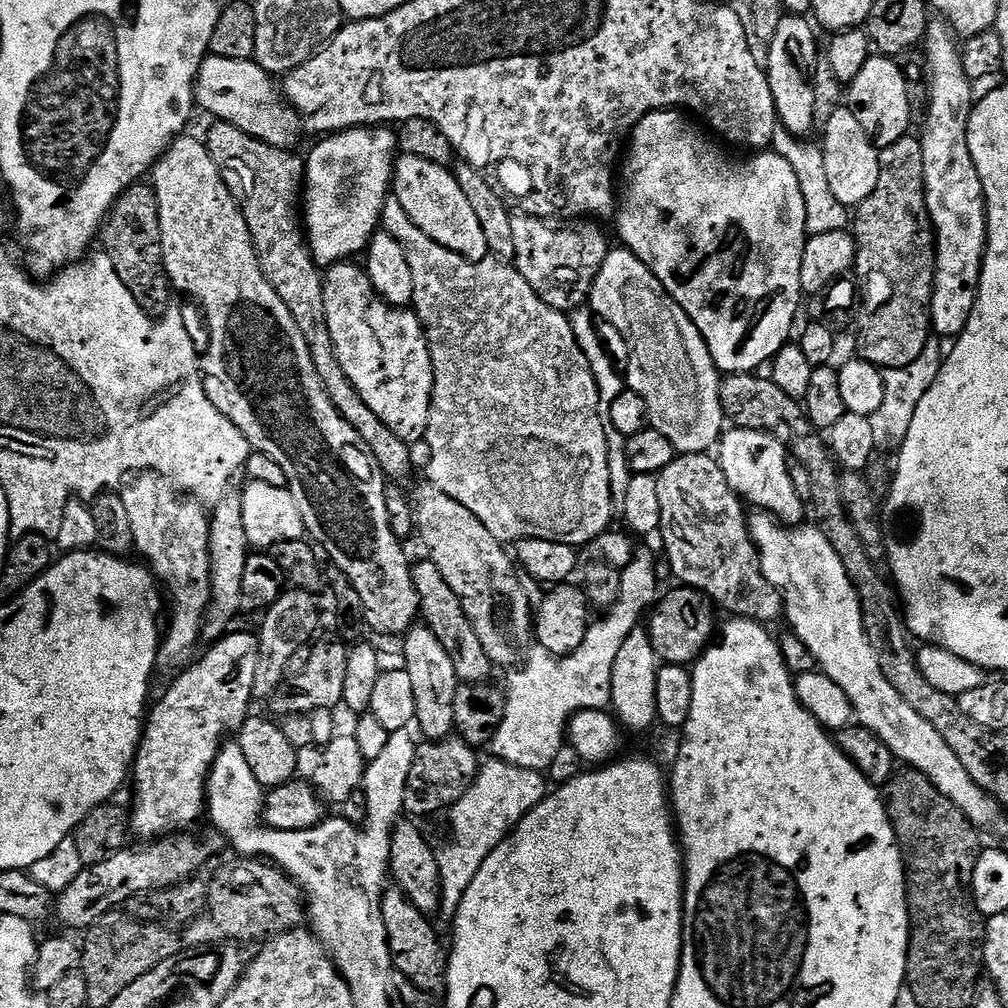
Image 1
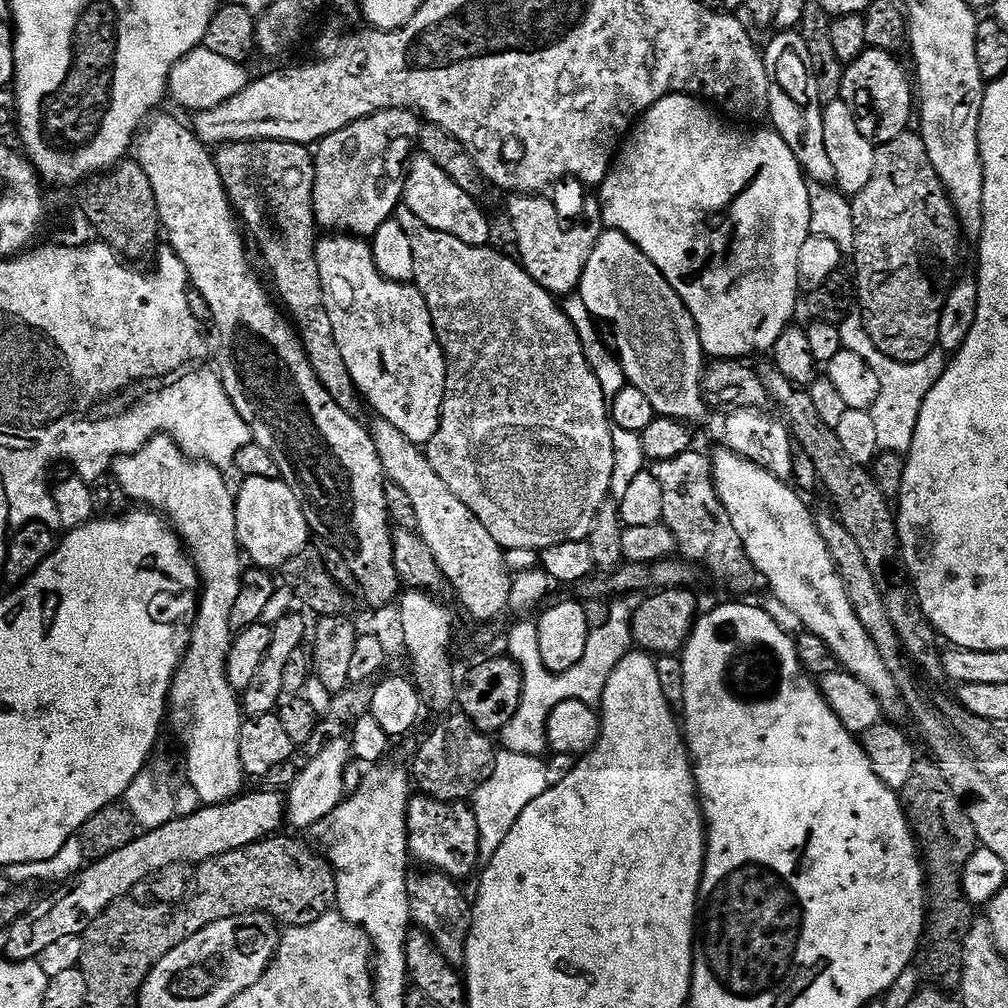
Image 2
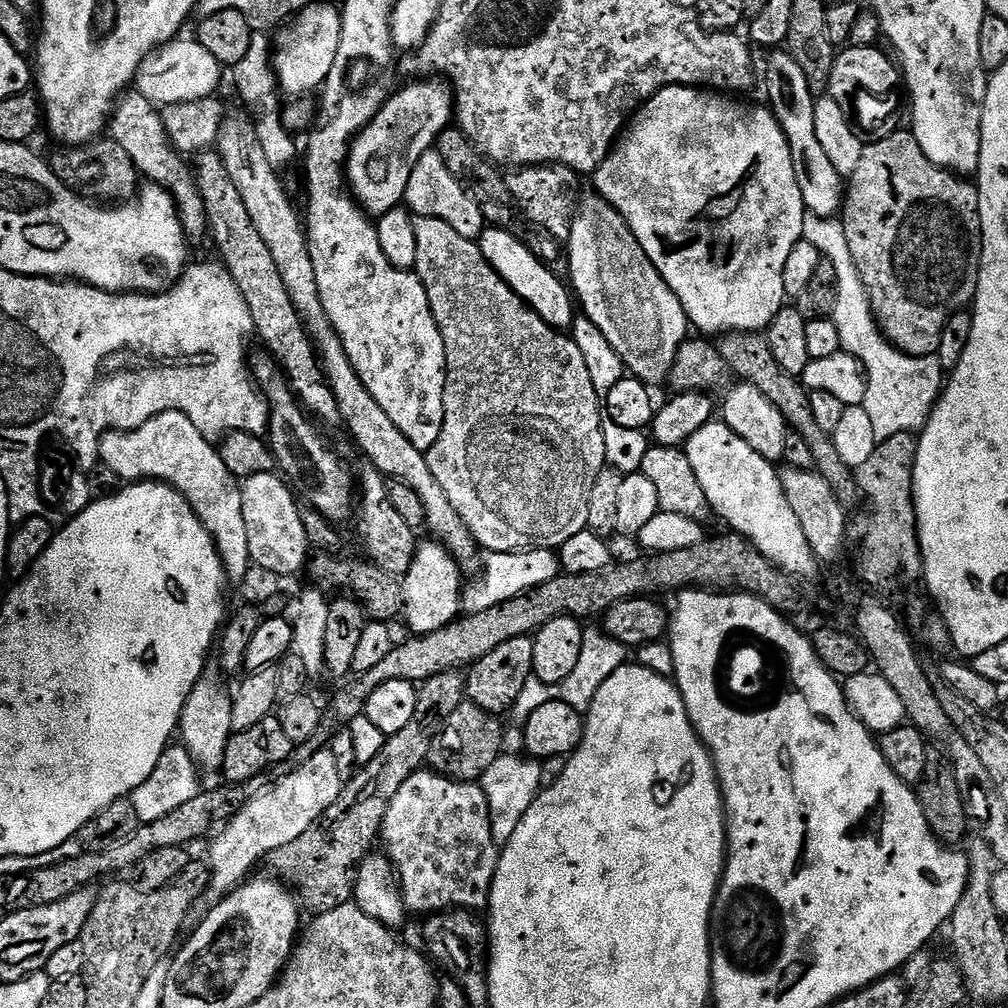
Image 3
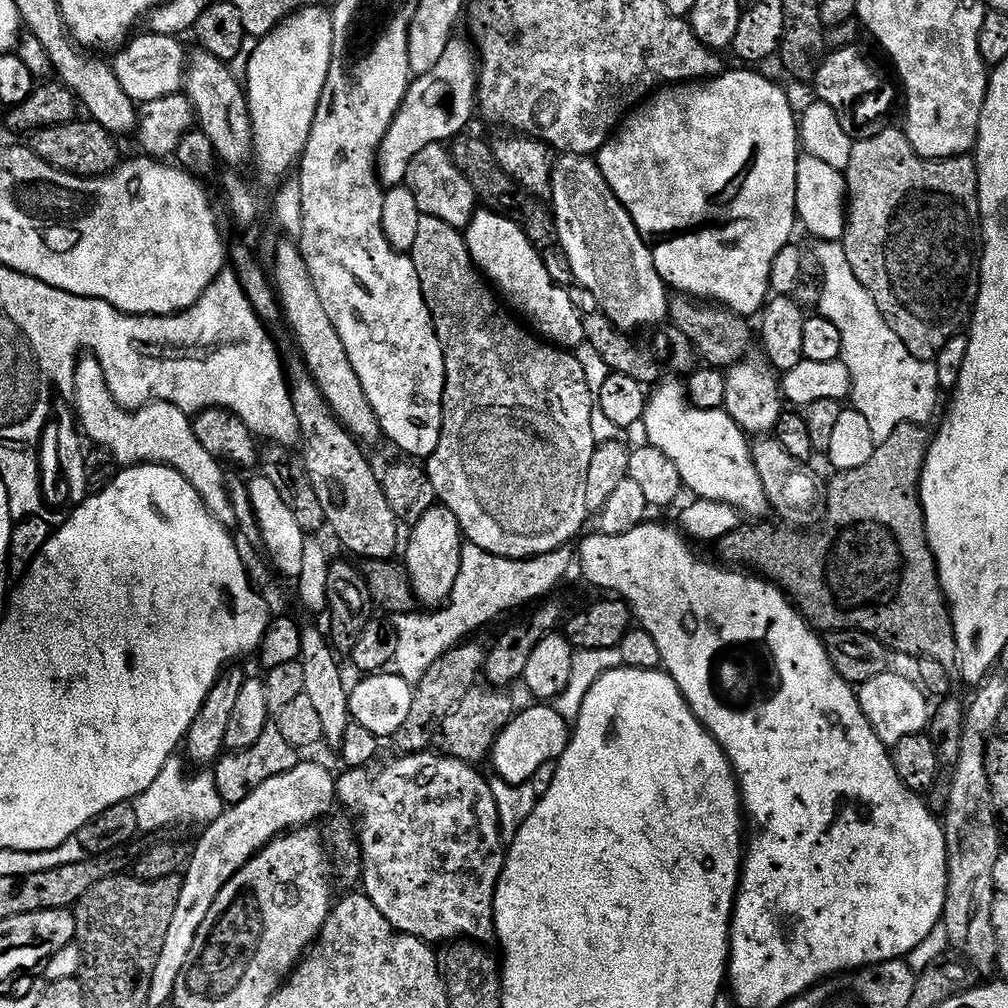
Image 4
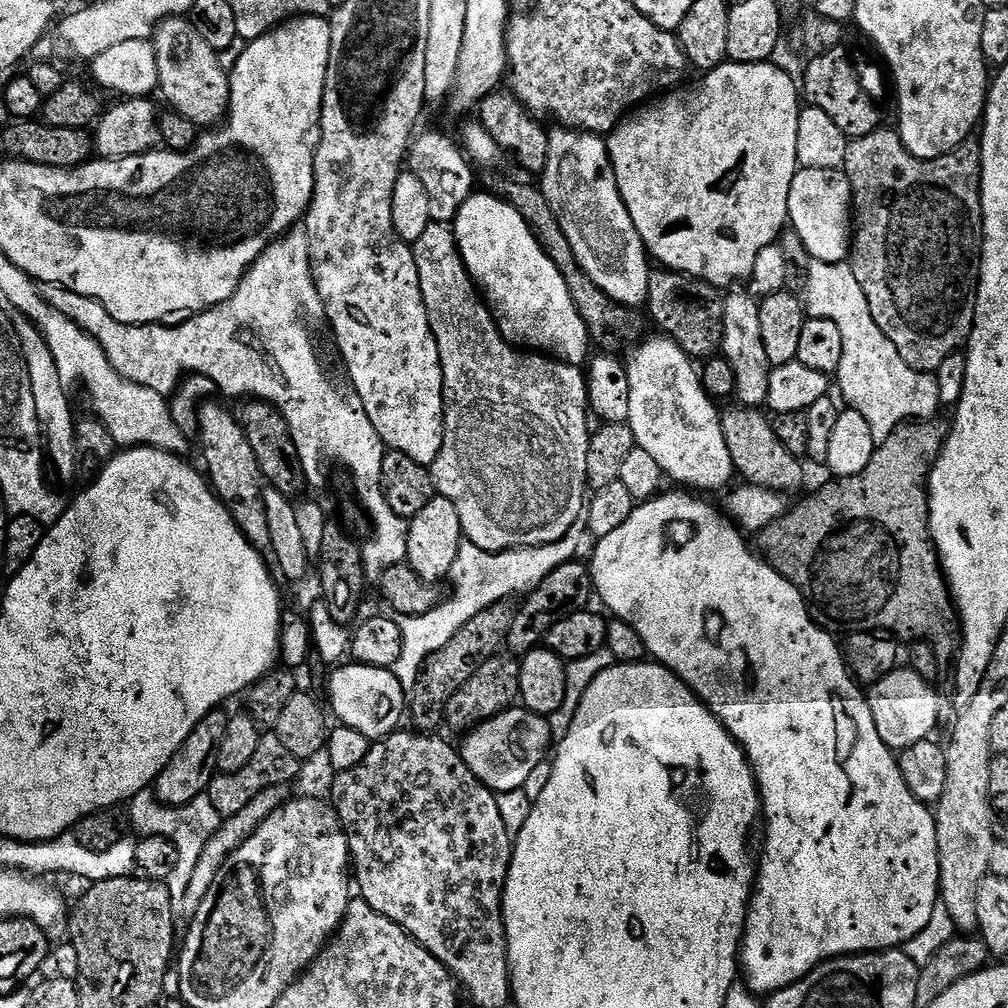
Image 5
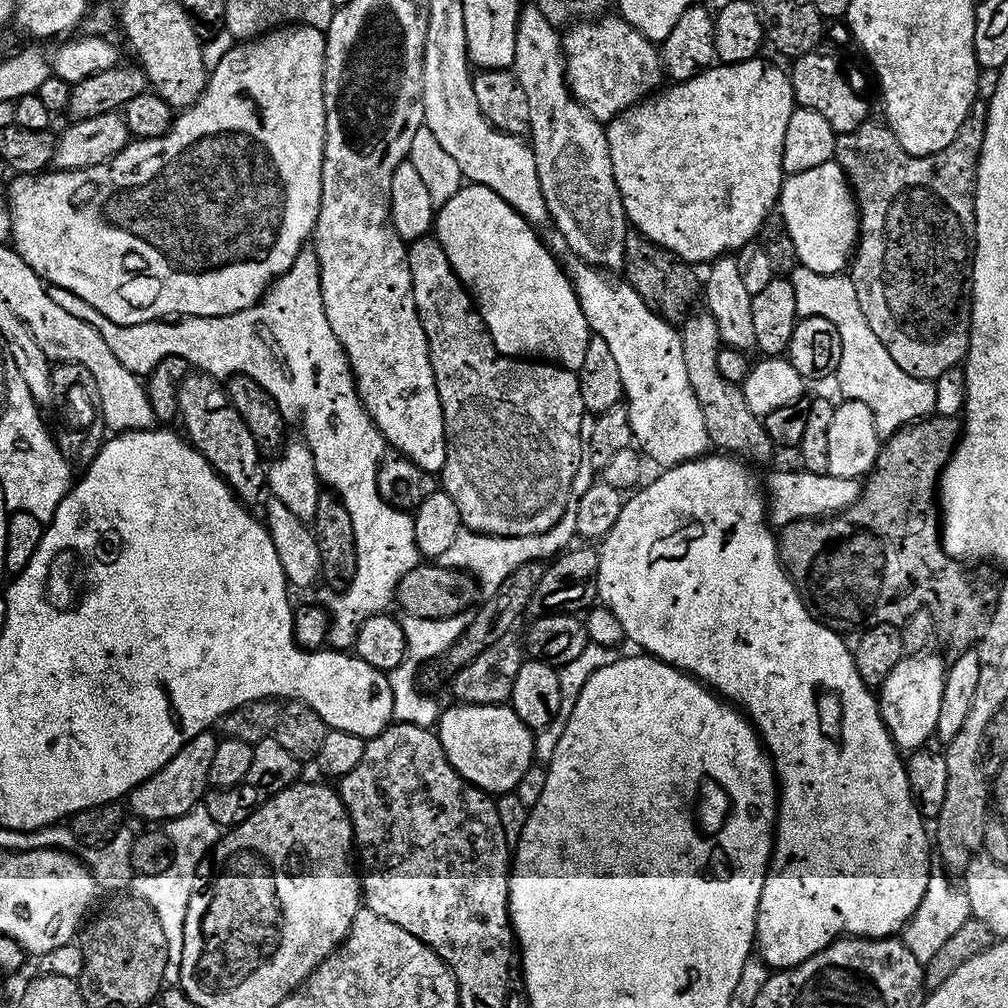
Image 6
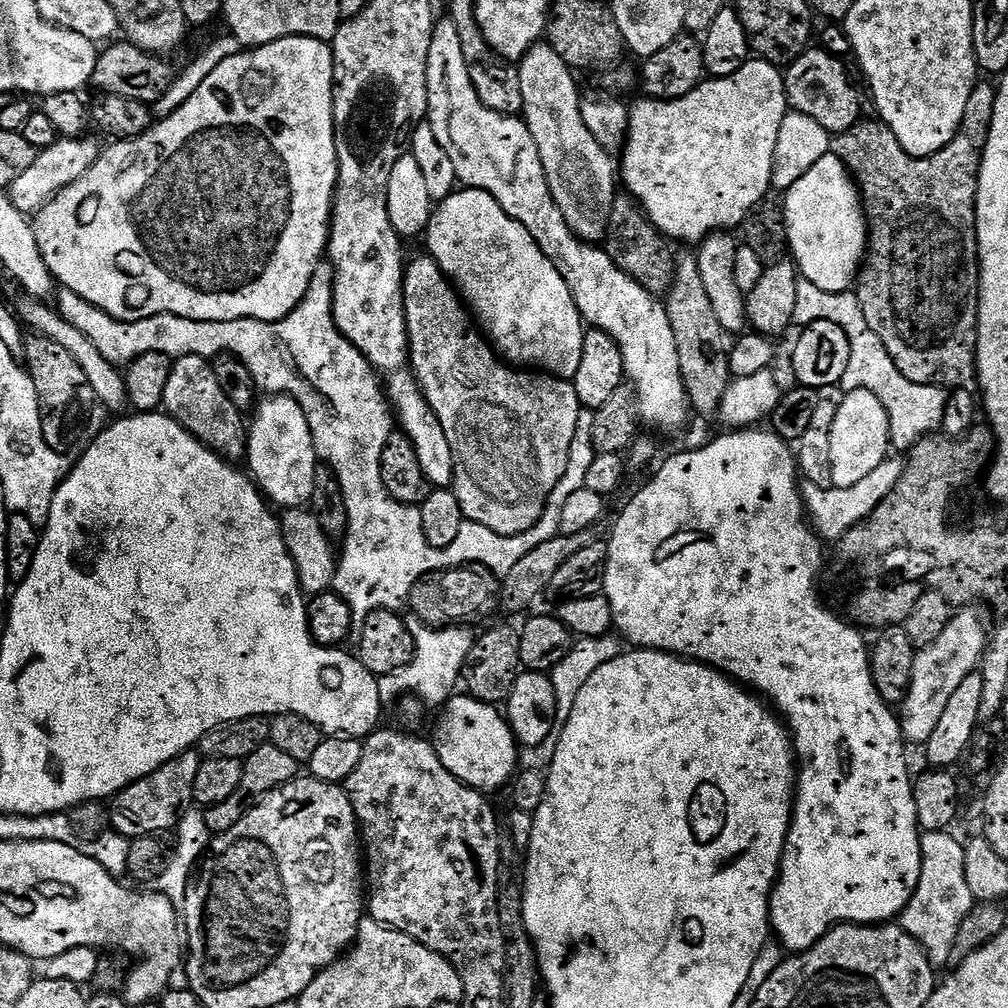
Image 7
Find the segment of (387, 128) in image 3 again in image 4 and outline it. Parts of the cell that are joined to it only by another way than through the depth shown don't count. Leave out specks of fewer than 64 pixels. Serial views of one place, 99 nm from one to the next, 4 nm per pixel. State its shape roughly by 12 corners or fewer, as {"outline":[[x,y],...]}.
{"outline":[[448,45],[417,76],[382,138],[376,174],[401,187],[426,146],[478,108],[478,53]]}

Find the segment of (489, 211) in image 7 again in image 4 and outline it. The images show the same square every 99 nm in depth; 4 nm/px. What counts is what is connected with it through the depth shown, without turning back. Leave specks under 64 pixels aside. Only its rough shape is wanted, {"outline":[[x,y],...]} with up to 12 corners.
{"outline":[[478,210],[476,267],[535,335],[584,344],[573,293],[550,278],[519,224]]}

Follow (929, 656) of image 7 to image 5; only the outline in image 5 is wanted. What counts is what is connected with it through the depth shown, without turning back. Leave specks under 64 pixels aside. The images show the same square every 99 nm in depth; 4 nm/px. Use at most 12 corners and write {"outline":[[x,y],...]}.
{"outline":[[900,666],[867,689],[888,748],[933,735],[940,700]]}

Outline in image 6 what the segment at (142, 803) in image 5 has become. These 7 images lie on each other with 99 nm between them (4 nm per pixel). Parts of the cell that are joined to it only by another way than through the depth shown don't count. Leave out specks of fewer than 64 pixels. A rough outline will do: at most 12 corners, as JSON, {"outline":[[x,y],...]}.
{"outline":[[201,804],[169,821],[172,865],[128,890],[158,914],[179,987],[198,870],[222,830]]}

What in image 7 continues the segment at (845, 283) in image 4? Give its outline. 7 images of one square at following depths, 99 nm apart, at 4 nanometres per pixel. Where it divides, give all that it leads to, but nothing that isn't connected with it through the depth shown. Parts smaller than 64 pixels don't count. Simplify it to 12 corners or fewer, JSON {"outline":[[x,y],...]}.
{"outline":[[801,279],[793,323],[829,320],[850,342],[843,391],[886,406],[907,453],[941,431],[948,392],[894,366],[855,295]]}

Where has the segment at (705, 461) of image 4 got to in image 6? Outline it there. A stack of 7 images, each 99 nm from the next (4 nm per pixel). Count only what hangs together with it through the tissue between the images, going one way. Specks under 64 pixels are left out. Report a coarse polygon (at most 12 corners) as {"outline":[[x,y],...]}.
{"outline":[[546,247],[618,362],[630,426],[660,466],[709,455],[681,333],[631,284]]}

